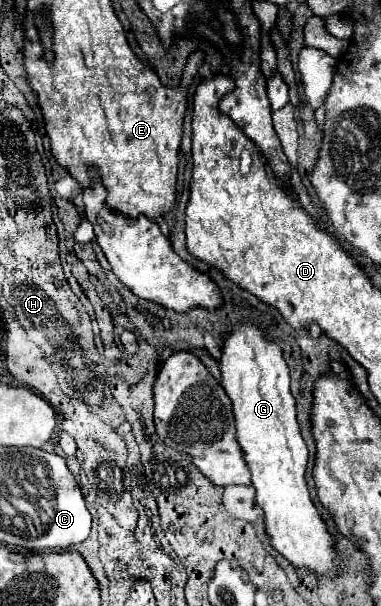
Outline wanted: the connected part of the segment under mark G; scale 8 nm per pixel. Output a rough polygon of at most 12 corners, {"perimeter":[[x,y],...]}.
{"perimeter":[[255,325],[223,389],[271,547],[317,577],[341,557],[305,481],[289,367]]}

